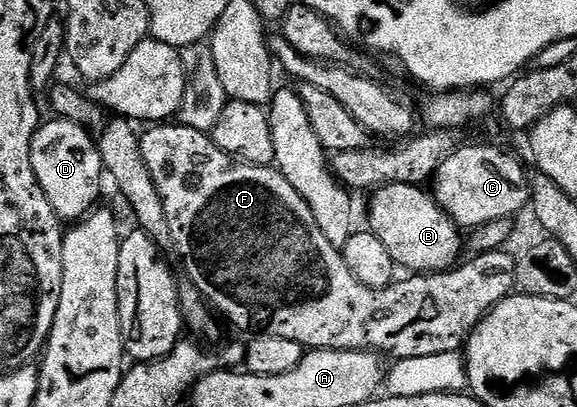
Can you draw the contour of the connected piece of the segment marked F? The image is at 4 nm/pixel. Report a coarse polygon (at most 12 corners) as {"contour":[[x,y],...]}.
{"contour":[[156,124],[187,279],[240,330],[463,351],[517,255],[371,290],[272,166]]}

